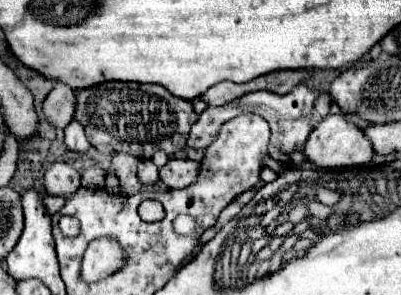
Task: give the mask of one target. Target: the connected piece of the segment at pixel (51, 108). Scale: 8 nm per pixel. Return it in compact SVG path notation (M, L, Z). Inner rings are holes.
M56 83L56 87L48 93L44 101L46 119L58 129L66 127L74 117L74 107L76 107L74 99L76 93L70 87L66 87L66 83Z

